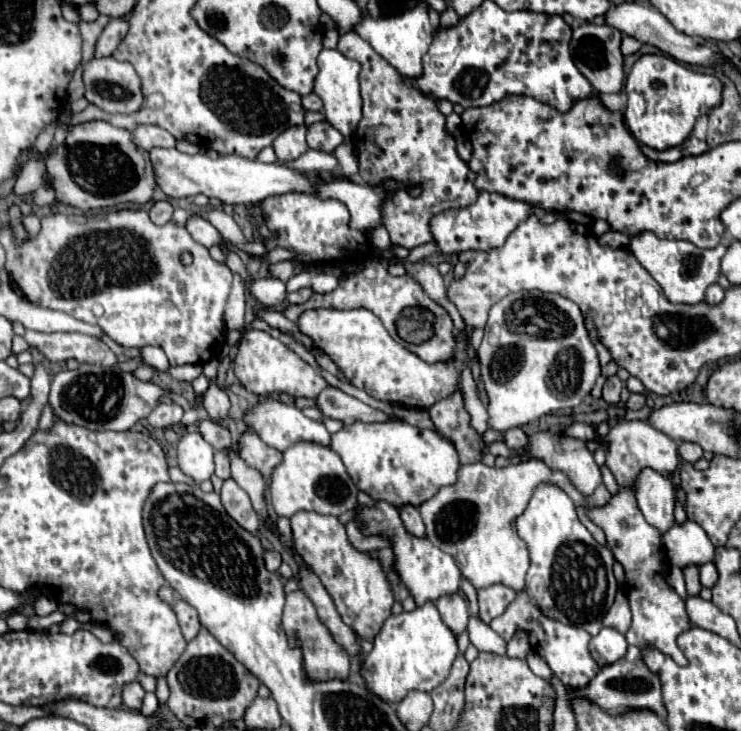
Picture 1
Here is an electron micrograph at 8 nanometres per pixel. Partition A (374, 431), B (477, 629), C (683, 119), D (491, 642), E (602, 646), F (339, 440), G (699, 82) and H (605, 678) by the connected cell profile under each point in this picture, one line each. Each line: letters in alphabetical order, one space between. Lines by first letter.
A F
B D
C G
E
H

